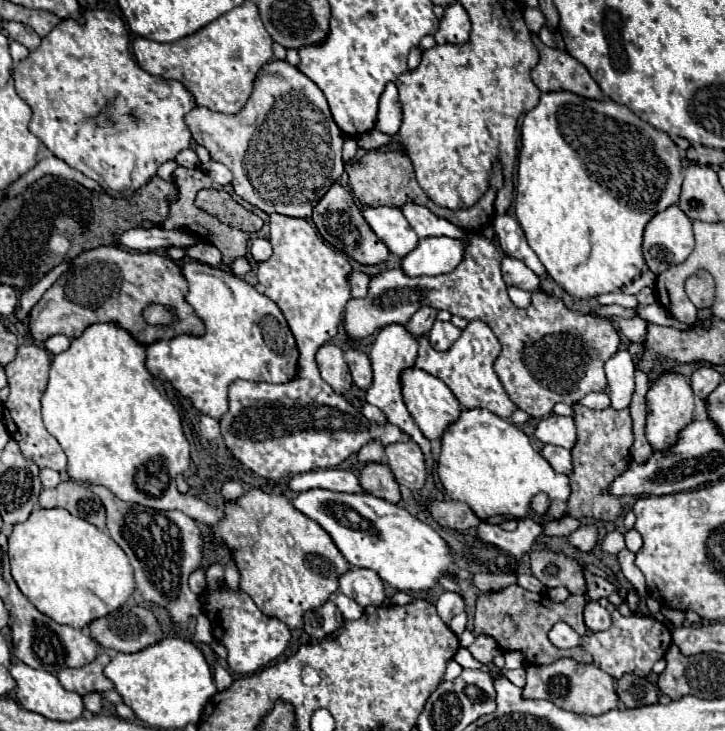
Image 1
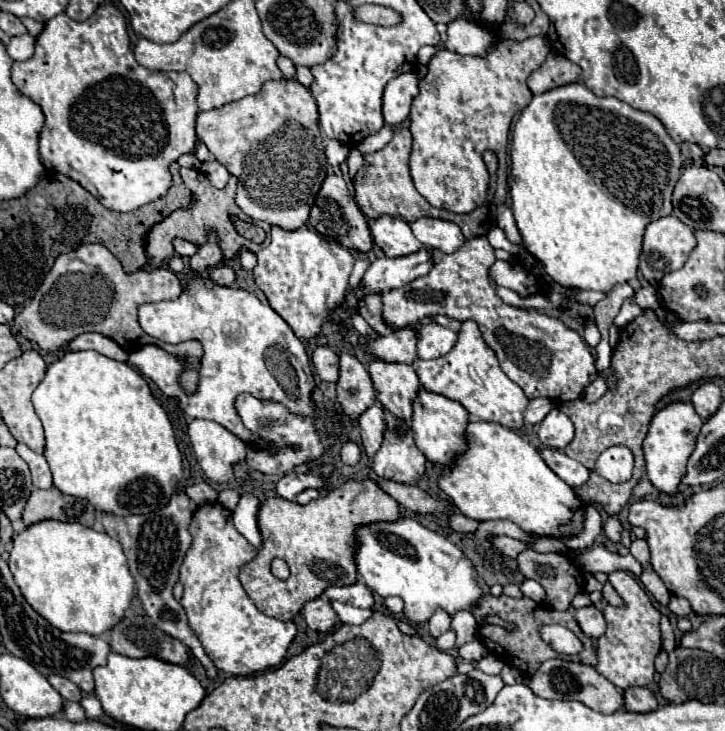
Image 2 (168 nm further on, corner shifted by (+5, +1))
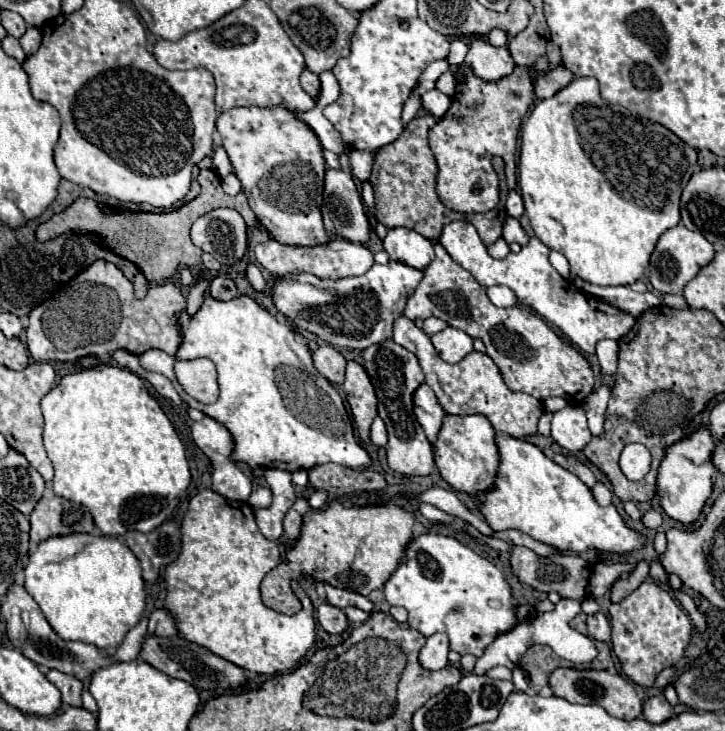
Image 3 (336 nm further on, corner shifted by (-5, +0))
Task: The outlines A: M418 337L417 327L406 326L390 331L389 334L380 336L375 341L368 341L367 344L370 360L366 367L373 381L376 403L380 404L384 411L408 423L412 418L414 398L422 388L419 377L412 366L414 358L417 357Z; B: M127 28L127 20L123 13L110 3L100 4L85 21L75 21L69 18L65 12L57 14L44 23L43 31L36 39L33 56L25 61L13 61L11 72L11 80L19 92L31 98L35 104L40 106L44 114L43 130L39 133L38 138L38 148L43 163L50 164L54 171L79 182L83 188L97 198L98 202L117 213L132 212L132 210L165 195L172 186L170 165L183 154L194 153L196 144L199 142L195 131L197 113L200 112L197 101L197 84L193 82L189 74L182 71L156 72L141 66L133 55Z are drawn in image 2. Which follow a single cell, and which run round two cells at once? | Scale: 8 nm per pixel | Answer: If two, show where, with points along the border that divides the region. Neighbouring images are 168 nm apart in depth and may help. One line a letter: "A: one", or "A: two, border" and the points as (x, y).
A: two, border (370, 356), (377, 355), (388, 361), (402, 361), (411, 364)
B: one

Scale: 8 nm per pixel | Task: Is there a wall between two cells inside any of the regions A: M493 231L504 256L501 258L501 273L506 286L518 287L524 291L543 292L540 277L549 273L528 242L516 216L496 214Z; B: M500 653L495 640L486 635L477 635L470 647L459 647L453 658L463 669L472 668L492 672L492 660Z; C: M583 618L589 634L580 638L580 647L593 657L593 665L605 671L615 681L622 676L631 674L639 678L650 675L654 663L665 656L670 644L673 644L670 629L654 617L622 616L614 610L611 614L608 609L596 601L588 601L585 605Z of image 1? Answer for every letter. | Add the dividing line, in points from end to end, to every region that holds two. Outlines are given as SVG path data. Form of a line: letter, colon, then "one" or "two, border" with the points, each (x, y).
A: two, border (504, 255), (510, 254), (519, 258), (539, 277)
B: two, border (467, 648), (479, 662), (491, 665)
C: two, border (611, 614), (611, 623), (607, 628), (589, 632)

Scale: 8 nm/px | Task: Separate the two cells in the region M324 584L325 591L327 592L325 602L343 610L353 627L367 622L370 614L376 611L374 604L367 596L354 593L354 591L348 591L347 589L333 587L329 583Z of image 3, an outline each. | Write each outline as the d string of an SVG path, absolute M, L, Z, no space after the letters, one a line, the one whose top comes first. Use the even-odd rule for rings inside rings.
M329 583L324 584L325 591L327 592L325 602L333 605L333 607L338 607L342 610L345 609L345 607L353 606L358 607L361 611L366 611L369 614L376 611L374 604L367 596L354 593L354 591L348 591L347 589L333 587L333 585L329 585Z
M345 607L345 609L342 609L345 612L345 615L347 615L347 619L349 619L350 624L353 627L358 626L359 624L367 622L369 620L370 614L366 611L361 611L361 609L358 609L358 607Z

